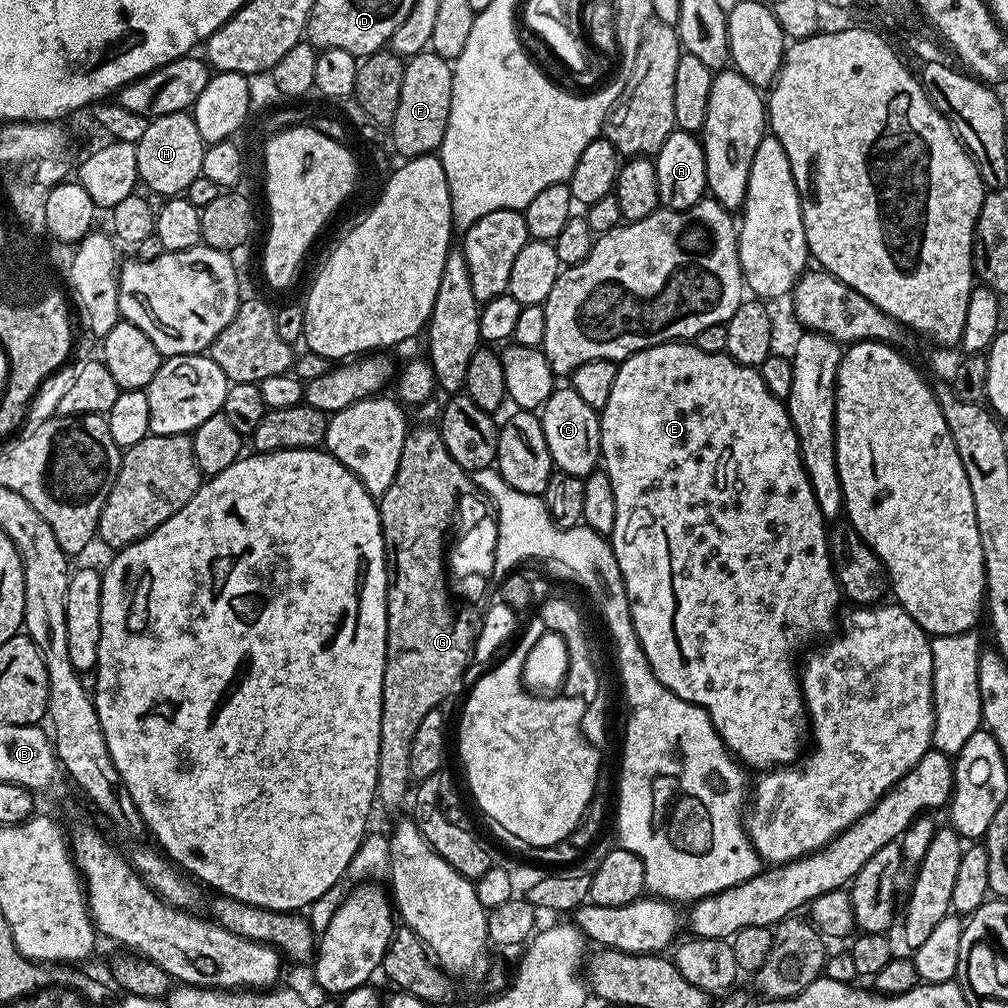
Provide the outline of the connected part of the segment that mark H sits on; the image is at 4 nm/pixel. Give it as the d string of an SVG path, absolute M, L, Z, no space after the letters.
M191 111L162 114L143 125L140 137L135 137L137 150L137 174L139 183L149 192L157 192L167 198L187 193L190 182L200 176L205 143L198 134L198 122Z

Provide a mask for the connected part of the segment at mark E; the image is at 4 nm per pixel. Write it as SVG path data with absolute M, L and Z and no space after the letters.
M692 342L656 344L619 361L614 386L610 389L610 402L606 402L600 412L600 459L602 470L610 478L610 486L614 486L616 513L610 543L614 558L618 558L618 570L622 570L634 630L652 673L675 696L708 711L720 741L741 765L764 769L791 765L801 755L800 747L804 740L806 744L810 732L796 655L803 644L810 643L815 636L827 637L837 627L836 611L842 605L842 593L828 553L830 528L822 510L818 510L785 401L770 394L753 365L739 364L733 356L723 352L706 354Z

